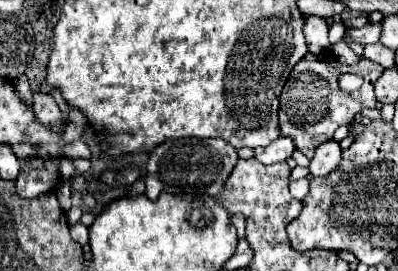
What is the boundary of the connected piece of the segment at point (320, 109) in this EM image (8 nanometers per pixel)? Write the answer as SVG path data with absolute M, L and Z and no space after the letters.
M308 52L294 66L280 94L280 132L294 138L296 148L306 158L312 158L314 150L326 140L330 140L336 128L350 124L358 112L362 112L364 108L376 108L374 82L364 82L360 90L346 94L338 88L338 82L336 82L340 74L344 72L340 72L338 62L332 62L332 58L324 60L324 52L322 54Z

